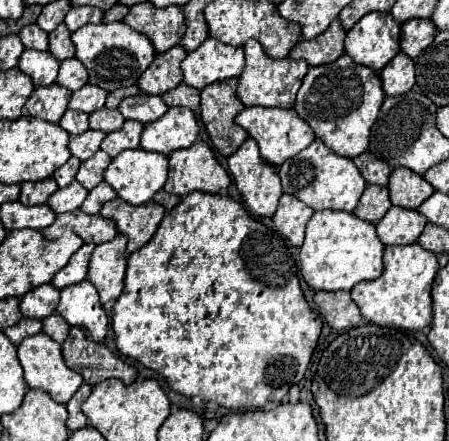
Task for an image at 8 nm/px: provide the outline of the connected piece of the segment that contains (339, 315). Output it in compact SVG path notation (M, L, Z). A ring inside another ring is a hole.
M317 291L315 305L321 317L337 331L355 327L361 321L361 311L349 291Z

